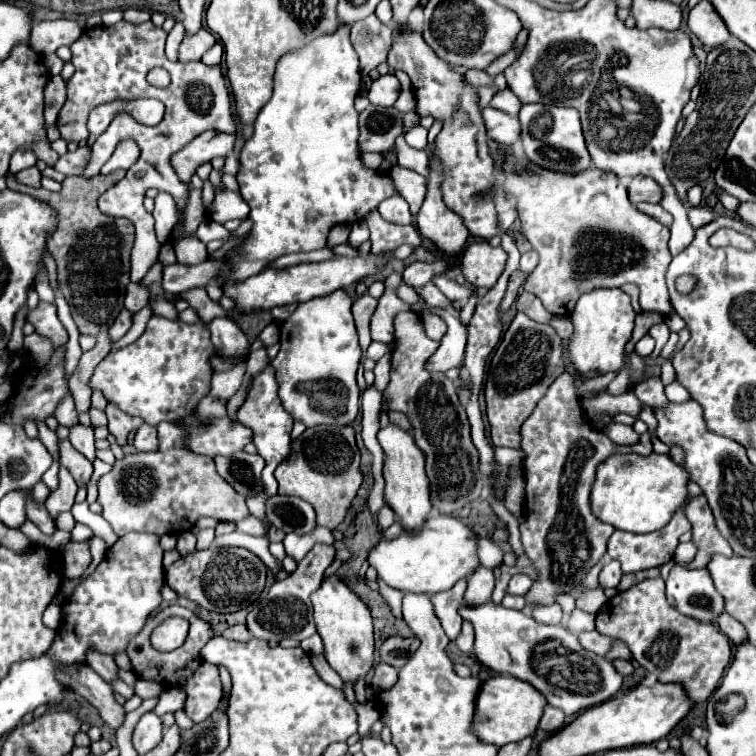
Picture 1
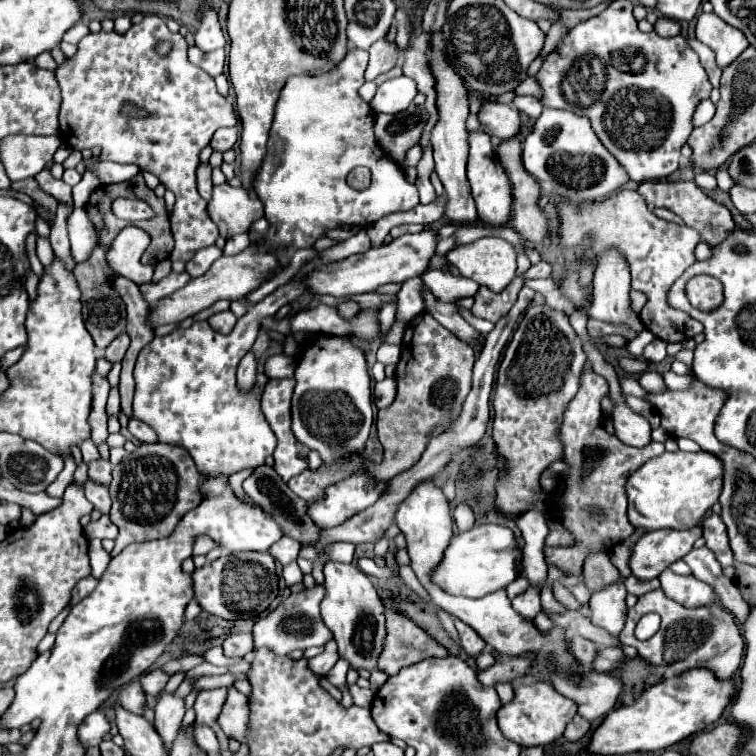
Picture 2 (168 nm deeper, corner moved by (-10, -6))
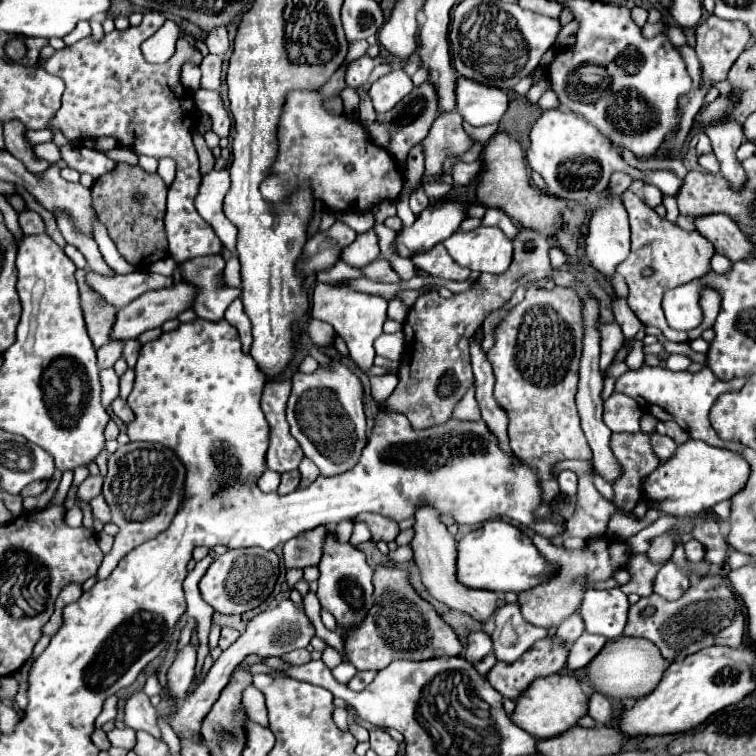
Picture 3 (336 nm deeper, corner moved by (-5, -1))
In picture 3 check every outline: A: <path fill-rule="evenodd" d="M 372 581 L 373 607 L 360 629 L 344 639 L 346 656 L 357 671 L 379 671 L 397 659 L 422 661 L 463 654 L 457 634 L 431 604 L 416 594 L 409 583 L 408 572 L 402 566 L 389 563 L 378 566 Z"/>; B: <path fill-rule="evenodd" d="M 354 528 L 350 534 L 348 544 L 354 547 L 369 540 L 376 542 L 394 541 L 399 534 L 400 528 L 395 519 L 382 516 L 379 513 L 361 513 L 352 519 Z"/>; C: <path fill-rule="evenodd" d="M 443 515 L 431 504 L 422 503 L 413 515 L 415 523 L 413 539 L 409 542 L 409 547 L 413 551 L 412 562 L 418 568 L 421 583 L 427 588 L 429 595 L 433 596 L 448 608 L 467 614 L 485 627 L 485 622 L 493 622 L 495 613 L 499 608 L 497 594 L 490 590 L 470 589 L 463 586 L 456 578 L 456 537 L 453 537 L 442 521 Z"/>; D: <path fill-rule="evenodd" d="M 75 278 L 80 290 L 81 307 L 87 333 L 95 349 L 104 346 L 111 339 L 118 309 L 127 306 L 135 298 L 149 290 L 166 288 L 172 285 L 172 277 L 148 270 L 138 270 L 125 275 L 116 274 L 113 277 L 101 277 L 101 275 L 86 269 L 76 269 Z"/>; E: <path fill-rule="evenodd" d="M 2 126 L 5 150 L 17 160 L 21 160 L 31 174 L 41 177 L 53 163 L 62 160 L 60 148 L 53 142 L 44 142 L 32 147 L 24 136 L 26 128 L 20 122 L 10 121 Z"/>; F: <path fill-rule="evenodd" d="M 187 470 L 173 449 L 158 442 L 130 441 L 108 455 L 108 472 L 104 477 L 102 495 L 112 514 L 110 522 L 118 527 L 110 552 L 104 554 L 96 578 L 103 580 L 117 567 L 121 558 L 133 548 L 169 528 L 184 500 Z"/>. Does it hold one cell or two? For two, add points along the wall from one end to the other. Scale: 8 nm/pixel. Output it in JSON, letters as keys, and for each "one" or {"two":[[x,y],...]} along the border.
{"A":"one","B":{"two":[[354,525],[358,522],[363,522],[370,531],[370,539]]},"C":"one","D":{"two":[[87,270],[85,280],[103,298],[118,308]]},"E":{"two":[[32,147],[40,157],[46,159],[51,164]]},"F":"one"}

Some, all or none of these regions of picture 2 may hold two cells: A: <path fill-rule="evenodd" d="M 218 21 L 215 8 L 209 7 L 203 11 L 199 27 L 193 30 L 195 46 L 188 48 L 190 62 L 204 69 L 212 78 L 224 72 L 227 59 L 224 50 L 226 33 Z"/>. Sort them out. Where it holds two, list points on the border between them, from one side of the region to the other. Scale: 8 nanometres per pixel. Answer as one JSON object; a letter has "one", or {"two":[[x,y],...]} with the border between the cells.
{"A":{"two":[[195,46],[205,51],[223,48]]}}

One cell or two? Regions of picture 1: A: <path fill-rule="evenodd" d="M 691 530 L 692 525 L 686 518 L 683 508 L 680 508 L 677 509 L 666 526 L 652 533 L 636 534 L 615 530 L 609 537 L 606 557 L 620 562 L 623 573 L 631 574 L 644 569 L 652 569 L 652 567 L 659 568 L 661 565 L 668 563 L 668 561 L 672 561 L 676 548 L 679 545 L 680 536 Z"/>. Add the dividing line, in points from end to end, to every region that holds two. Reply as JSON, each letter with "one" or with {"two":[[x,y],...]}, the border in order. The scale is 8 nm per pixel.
{"A":"one"}

